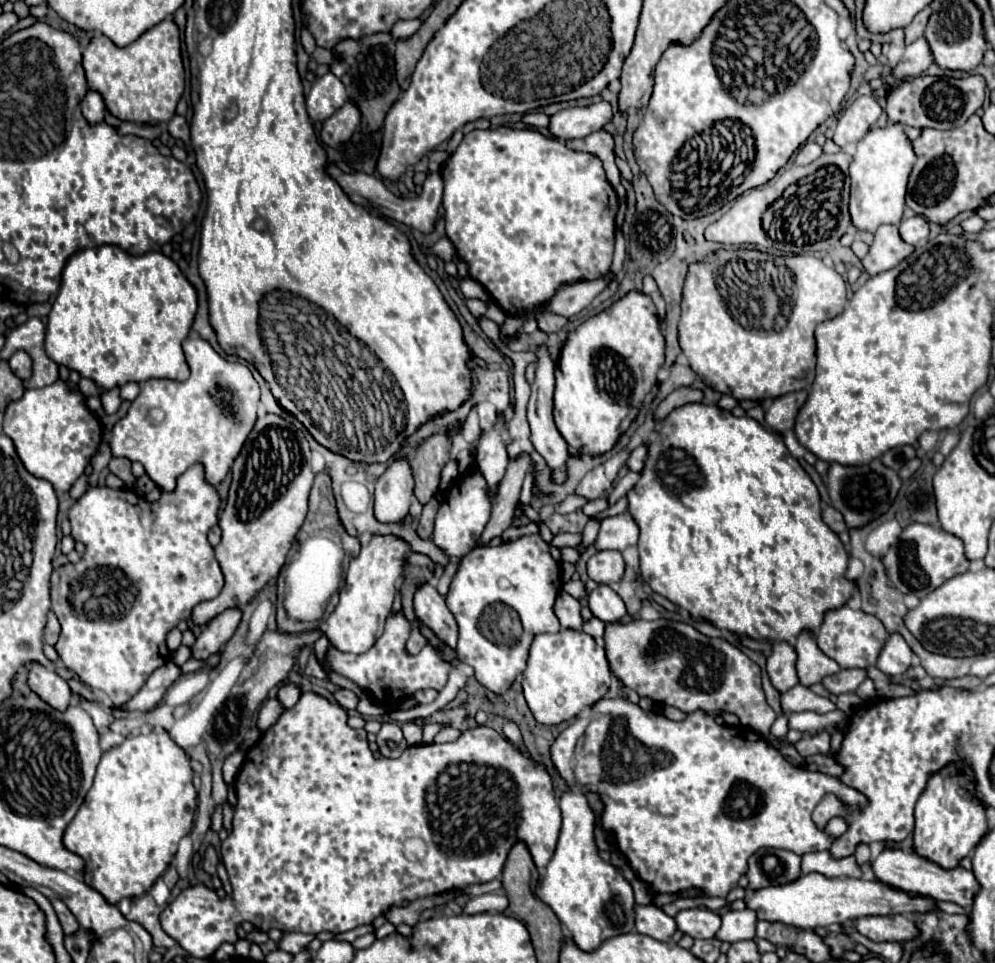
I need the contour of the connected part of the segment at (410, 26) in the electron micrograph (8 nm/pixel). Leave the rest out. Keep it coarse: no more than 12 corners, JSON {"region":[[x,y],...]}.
{"region":[[399,20],[393,30],[393,42],[411,38],[421,20]]}

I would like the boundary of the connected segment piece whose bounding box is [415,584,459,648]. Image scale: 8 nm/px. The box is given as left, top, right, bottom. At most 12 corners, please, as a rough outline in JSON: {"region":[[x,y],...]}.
{"region":[[435,586],[415,594],[415,614],[455,648],[459,626]]}

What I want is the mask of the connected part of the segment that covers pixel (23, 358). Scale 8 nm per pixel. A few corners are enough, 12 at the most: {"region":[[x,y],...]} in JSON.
{"region":[[23,350],[9,358],[13,374],[21,380],[31,376],[31,356]]}

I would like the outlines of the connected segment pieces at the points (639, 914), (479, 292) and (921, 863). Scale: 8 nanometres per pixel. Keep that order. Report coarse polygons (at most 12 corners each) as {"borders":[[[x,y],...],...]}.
{"borders":[[[653,904],[635,908],[639,934],[669,942],[675,918]],[[471,278],[461,280],[459,288],[465,298],[479,298],[487,306],[493,300],[483,286]],[[883,850],[873,874],[907,892],[971,908],[979,882],[915,852]]]}

